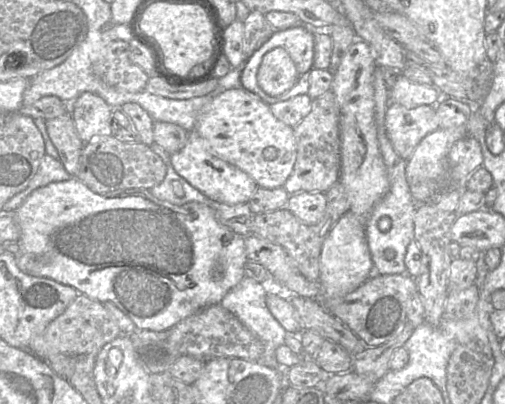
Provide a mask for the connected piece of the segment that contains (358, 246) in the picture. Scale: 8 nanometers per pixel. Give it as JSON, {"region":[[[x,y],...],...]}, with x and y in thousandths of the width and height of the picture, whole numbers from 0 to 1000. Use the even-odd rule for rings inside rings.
{"region":[[[697,525],[681,530],[644,589],[632,639],[634,698],[642,713],[648,757],[669,757],[677,738],[703,720],[741,676],[739,649],[727,604],[725,547]]]}

